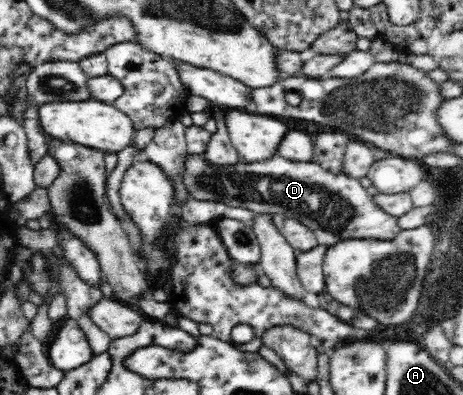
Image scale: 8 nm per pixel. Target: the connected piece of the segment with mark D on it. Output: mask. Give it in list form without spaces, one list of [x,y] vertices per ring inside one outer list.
[[[202,156],[185,158],[185,170],[183,170],[183,183],[189,189],[190,198],[197,200],[216,200],[229,207],[243,207],[255,213],[273,214],[291,217],[304,224],[308,230],[315,233],[319,245],[331,247],[342,240],[347,239],[393,239],[399,234],[397,226],[398,217],[387,214],[376,205],[373,197],[366,191],[360,179],[351,178],[343,173],[333,173],[325,170],[321,165],[311,162],[297,162],[273,156],[263,162],[246,162],[217,166],[211,164]]]

